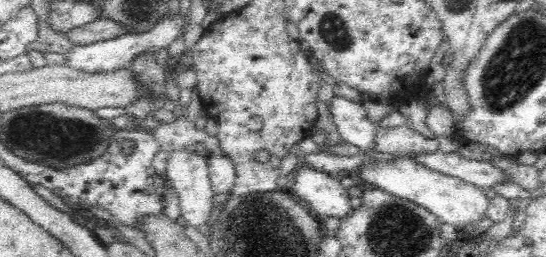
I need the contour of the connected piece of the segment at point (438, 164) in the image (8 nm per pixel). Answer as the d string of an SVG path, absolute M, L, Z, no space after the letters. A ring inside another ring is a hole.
M437 150L429 154L409 154L409 157L428 170L459 178L489 193L495 185L506 182L506 174L491 162L469 160L463 158L458 151L443 153Z

